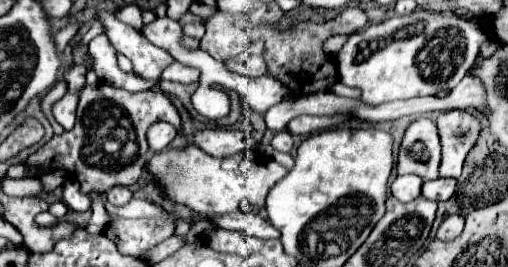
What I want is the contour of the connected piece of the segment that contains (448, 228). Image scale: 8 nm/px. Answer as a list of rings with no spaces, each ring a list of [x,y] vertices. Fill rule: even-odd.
[[[453,214],[449,216],[437,230],[437,238],[449,242],[453,240],[459,232],[463,232],[463,226],[465,226],[465,216],[463,214]]]

